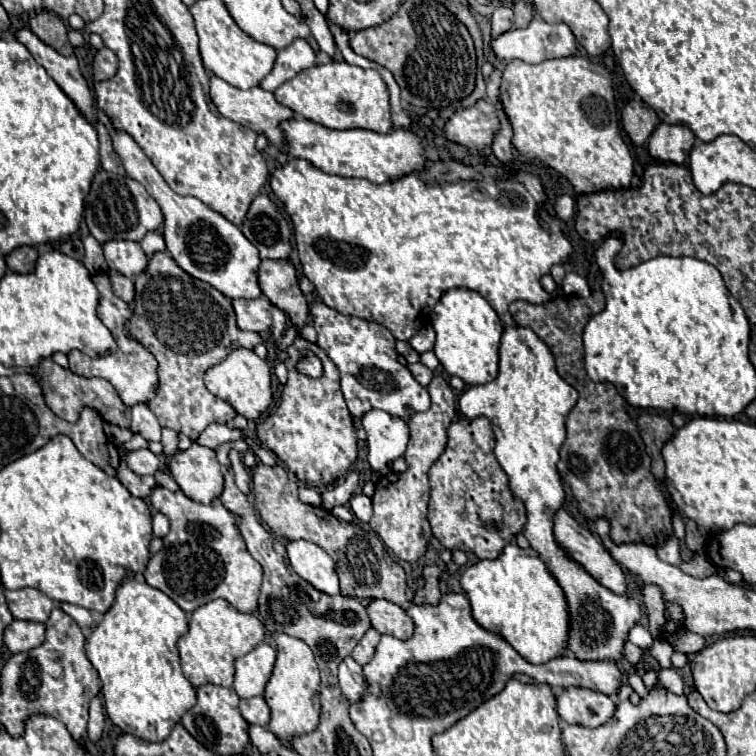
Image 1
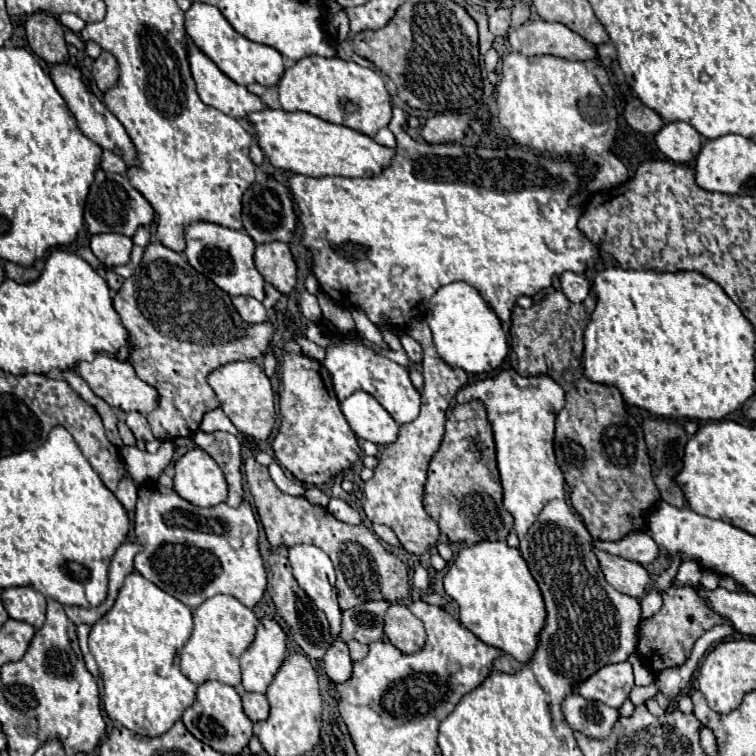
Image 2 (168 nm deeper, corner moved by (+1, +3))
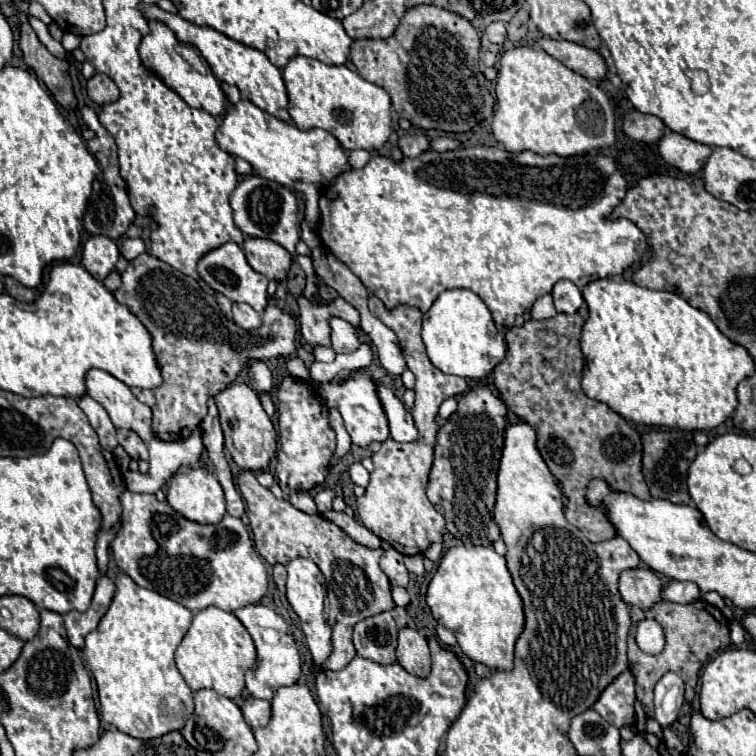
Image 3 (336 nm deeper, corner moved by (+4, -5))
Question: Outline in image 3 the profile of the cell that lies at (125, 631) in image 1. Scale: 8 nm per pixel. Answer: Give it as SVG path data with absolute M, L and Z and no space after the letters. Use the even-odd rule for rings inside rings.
M129 576L115 578L117 594L99 626L87 634L83 646L85 666L97 682L101 718L121 732L151 740L181 730L193 714L193 692L179 674L173 654L191 624L191 612L153 592L137 586Z

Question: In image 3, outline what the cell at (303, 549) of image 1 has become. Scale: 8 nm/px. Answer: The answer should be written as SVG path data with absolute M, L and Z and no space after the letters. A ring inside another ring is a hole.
M295 558L289 564L285 564L285 568L287 568L287 600L301 620L301 628L307 636L307 646L309 646L311 656L313 656L313 664L317 668L323 668L323 664L329 660L329 656L333 652L333 644L331 644L331 628L329 628L325 614L323 614L323 610L325 610L325 586L321 582L323 580L321 570L309 558Z

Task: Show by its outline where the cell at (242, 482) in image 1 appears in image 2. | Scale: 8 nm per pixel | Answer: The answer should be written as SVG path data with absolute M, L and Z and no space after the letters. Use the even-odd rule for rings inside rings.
M160 484L140 486L132 536L138 544L142 544L142 550L134 556L134 568L146 580L154 582L158 588L176 596L190 608L200 606L206 598L216 594L234 596L246 608L254 608L266 590L267 571L258 552L258 522L246 500L240 508L230 508L228 504L220 504L216 508L198 508L180 498L172 488Z

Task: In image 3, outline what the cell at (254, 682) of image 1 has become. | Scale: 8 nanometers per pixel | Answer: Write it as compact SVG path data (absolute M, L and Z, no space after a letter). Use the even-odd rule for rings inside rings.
M263 604L245 606L245 608L237 610L235 616L243 622L243 626L251 634L251 638L255 642L255 648L257 648L257 662L255 662L253 668L247 670L245 686L247 686L251 696L263 698L263 700L271 700L277 688L295 684L299 680L301 660L299 660L299 652L297 652L293 634L289 630L287 622L279 614L275 614L271 608L263 606Z

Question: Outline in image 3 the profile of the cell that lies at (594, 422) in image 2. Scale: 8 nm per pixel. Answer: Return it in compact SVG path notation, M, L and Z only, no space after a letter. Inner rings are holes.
M557 314L549 320L527 320L523 326L513 326L507 334L507 356L505 360L493 370L495 386L509 404L511 412L525 420L527 424L533 424L537 430L537 448L553 472L553 476L559 480L559 486L567 498L565 516L567 520L577 526L591 542L605 542L615 536L615 528L611 520L605 516L603 508L591 508L585 502L585 490L591 480L605 480L611 490L615 492L629 492L641 500L651 500L649 488L641 474L641 438L639 434L629 426L625 418L621 418L615 410L611 410L607 404L591 400L581 390L581 374L583 374L583 354L579 346L581 338L581 324L583 320L579 316L569 314Z

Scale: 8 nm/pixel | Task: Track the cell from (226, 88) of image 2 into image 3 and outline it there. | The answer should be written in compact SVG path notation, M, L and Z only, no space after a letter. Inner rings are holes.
M151 20L149 22L149 28L151 32L141 40L141 46L139 46L139 54L145 62L145 66L151 70L151 72L157 72L157 76L161 76L161 80L165 80L165 84L169 84L169 88L173 88L191 108L203 108L207 110L209 114L213 114L217 120L225 116L227 112L227 96L221 88L221 82L213 76L211 70L207 70L205 74L197 72L177 50L175 46L179 44L175 34L163 24L163 22L157 22L157 20Z

